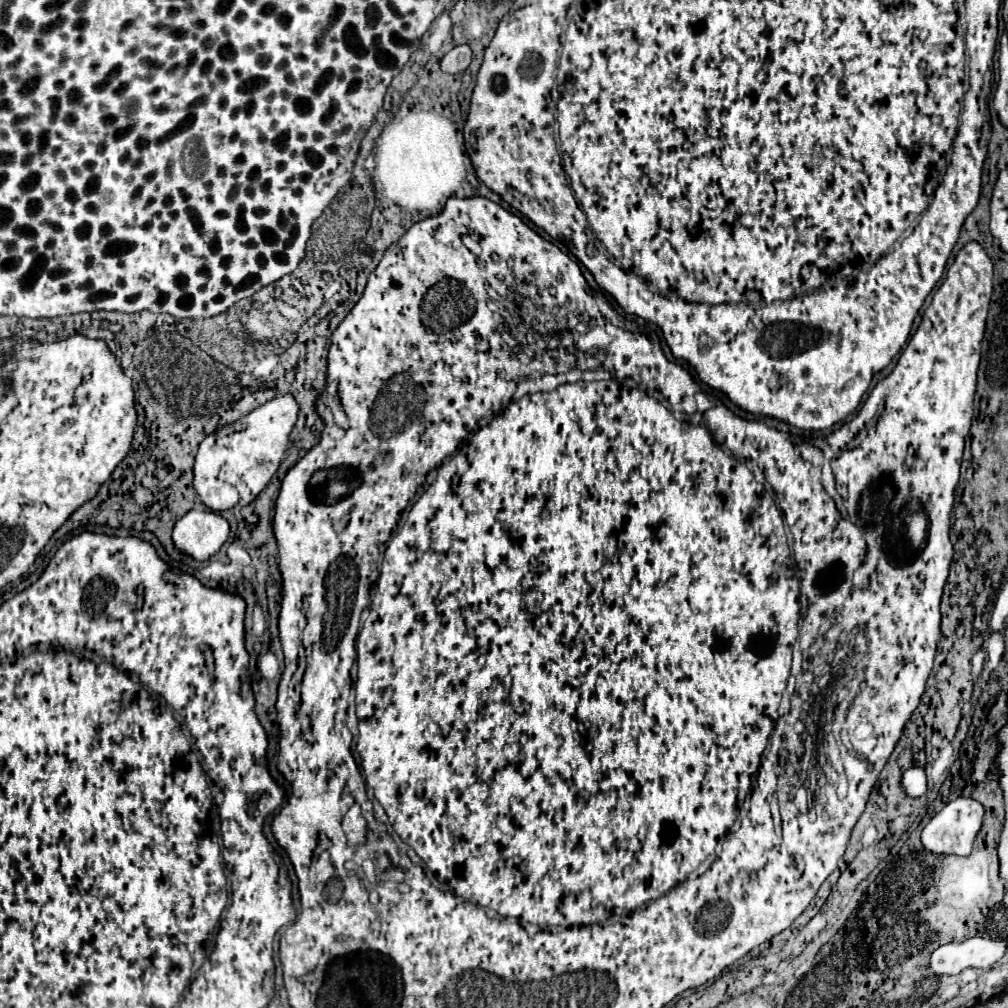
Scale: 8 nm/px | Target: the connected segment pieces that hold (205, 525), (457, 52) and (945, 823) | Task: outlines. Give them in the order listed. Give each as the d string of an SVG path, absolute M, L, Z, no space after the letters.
M188 511L176 525L172 539L182 553L198 561L210 559L230 537L230 523L214 511Z
M456 45L452 51L448 51L448 53L442 57L440 65L442 65L442 71L444 71L444 73L456 75L456 73L462 73L462 71L470 65L470 59L472 59L470 47L468 47L468 45Z
M972 797L950 801L922 829L922 845L932 853L970 855L972 843L982 827L984 805Z

